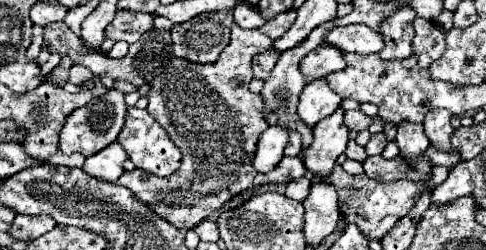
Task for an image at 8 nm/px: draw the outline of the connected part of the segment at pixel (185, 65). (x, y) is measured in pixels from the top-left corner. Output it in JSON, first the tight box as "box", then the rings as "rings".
{"box":[116,24,306,230],"rings":[[[236,24],[232,26],[230,44],[224,48],[222,56],[214,64],[190,64],[188,60],[176,60],[165,68],[162,74],[158,75],[150,83],[148,92],[148,114],[166,130],[170,140],[178,146],[182,152],[182,164],[180,170],[176,170],[172,176],[160,178],[154,174],[146,174],[144,170],[132,170],[124,172],[116,184],[128,188],[134,198],[144,202],[154,214],[158,214],[162,220],[170,222],[178,230],[194,228],[198,222],[208,218],[214,210],[222,208],[228,200],[234,196],[258,188],[262,184],[288,184],[294,180],[300,180],[306,174],[306,168],[302,164],[302,158],[282,158],[278,168],[270,174],[258,174],[254,168],[250,168],[250,160],[256,152],[256,142],[260,134],[266,130],[266,118],[262,116],[262,96],[252,94],[248,90],[248,82],[252,80],[252,58],[254,54],[266,52],[272,46],[272,40],[262,34],[260,30],[242,30]]]}

